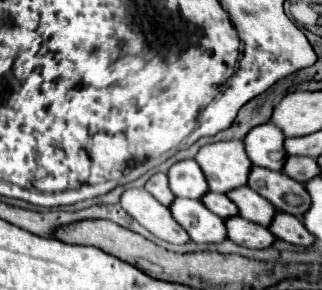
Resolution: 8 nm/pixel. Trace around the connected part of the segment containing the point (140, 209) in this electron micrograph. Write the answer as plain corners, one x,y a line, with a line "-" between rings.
132,188
126,190
120,198
120,206
138,220
146,230
150,230
154,236
172,242
172,244
186,244
190,242
188,232
172,218
172,212
168,206
162,206
152,198
152,194
144,188

